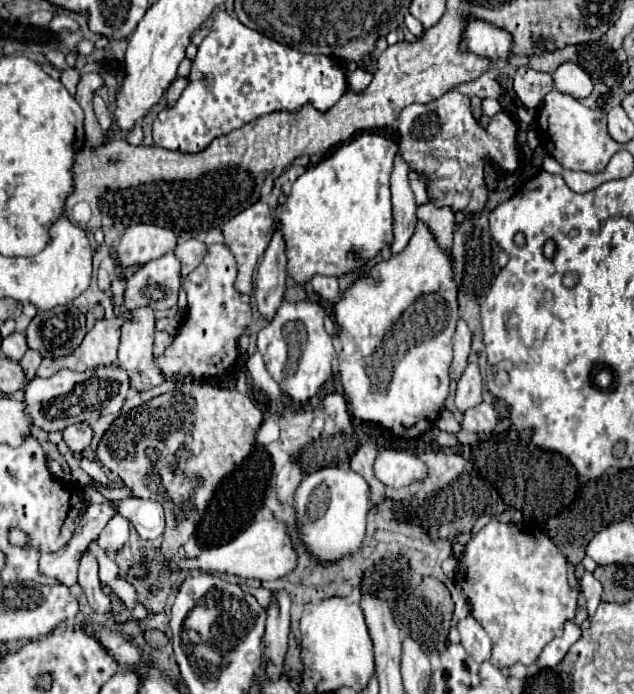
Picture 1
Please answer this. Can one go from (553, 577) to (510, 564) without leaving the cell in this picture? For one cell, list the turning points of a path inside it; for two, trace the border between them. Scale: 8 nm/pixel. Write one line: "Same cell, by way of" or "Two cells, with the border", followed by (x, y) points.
Same cell, by way of (532, 578)

